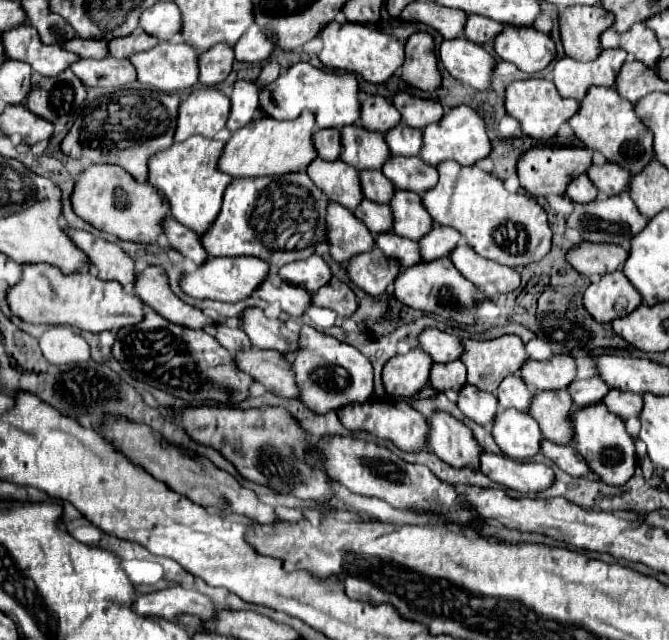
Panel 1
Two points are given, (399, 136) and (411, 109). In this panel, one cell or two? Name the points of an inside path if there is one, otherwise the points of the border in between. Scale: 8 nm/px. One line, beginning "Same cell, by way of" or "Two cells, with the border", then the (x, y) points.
Two cells, with the border (401, 123), (405, 123), (408, 127), (423, 130)

